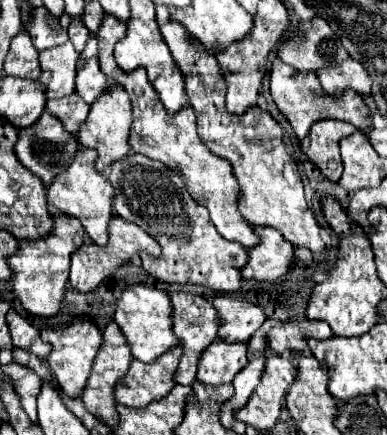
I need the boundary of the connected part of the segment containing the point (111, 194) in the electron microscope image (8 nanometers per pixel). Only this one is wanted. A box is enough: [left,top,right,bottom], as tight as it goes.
[47,146,115,246]

